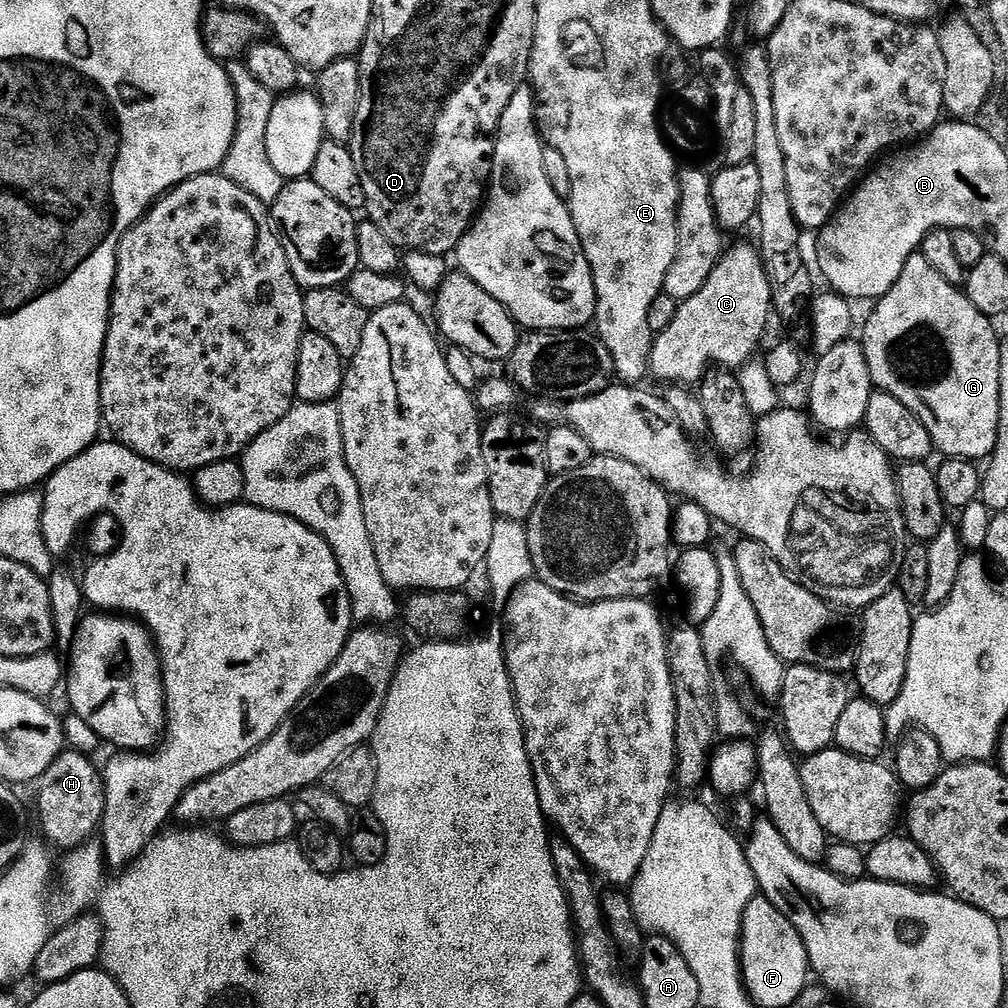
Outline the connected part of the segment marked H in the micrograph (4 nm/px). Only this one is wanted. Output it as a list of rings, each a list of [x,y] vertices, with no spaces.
[[[65,750],[38,781],[40,793],[36,808],[40,811],[40,828],[56,846],[71,850],[87,843],[96,828],[104,823],[104,777],[80,752]]]

